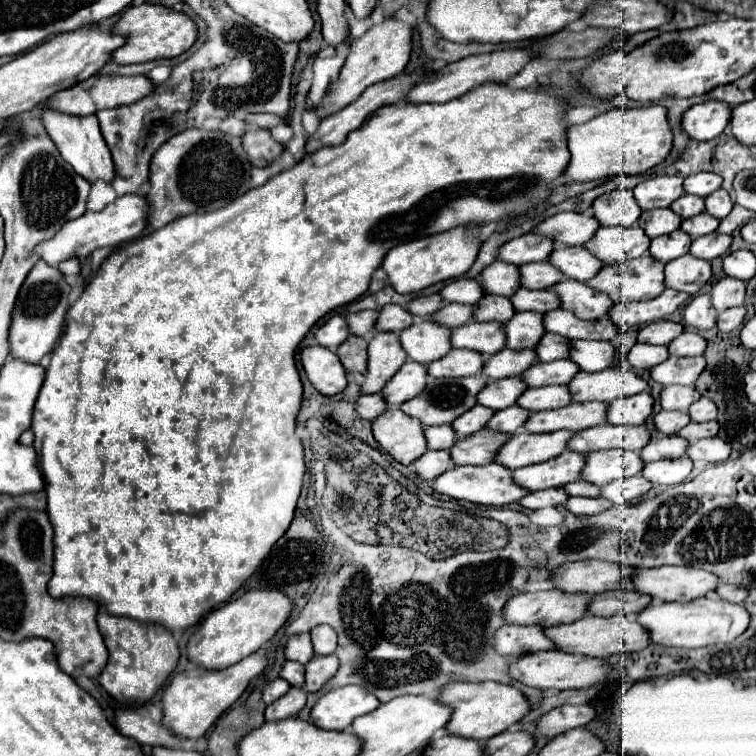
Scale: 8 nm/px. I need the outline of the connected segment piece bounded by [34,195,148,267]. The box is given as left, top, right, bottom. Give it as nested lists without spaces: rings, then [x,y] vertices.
[[[124,195],[118,197],[114,203],[106,205],[102,211],[92,213],[86,211],[82,217],[74,219],[74,221],[66,221],[64,229],[60,229],[60,233],[56,233],[56,237],[40,243],[34,253],[46,261],[52,267],[58,267],[58,263],[72,259],[72,257],[88,257],[92,255],[94,249],[100,247],[118,247],[122,243],[128,243],[132,239],[136,239],[138,235],[142,235],[144,227],[148,225],[148,217],[144,213],[144,209],[148,209],[146,199],[142,195]]]

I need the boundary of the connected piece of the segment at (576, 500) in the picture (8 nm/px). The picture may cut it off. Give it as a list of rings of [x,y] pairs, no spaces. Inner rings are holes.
[[[568,497],[566,501],[566,509],[578,517],[586,517],[586,515],[596,515],[602,513],[604,509],[614,507],[612,501],[596,497],[596,499],[586,499],[586,497]]]

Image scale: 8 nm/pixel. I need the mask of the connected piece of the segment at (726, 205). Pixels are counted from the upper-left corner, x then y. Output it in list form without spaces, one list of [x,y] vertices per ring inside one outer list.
[[[718,189],[716,193],[710,193],[710,195],[704,199],[704,207],[706,207],[708,215],[712,215],[712,217],[716,217],[716,219],[724,219],[724,217],[732,211],[734,203],[732,203],[728,191]]]

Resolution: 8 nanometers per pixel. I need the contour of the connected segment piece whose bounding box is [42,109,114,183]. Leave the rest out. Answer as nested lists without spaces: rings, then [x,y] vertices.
[[[44,109],[42,123],[44,123],[50,139],[56,143],[64,161],[70,163],[78,175],[82,175],[90,183],[96,179],[104,179],[110,183],[114,179],[114,163],[110,157],[110,149],[108,149],[102,133],[100,133],[96,115],[70,117],[68,113],[52,113],[52,109]]]

